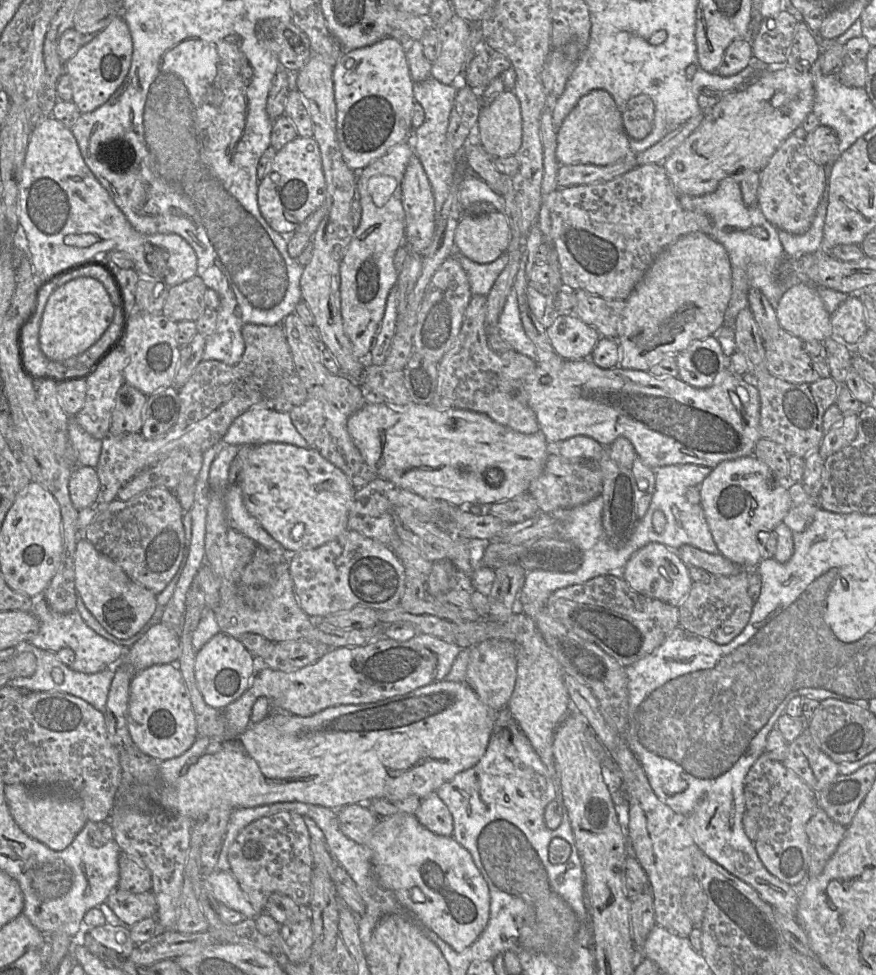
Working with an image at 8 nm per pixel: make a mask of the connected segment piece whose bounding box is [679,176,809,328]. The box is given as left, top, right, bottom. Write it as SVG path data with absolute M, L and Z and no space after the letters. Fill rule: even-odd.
M729 176L722 179L716 190L702 196L680 195L684 209L708 215L713 224L711 237L723 245L728 253L732 269L732 291L725 312L724 325L734 327L738 313L748 307L749 288L759 289L775 308L783 294L794 284L809 283L798 270L798 263L790 259L790 267L783 261L787 255L779 239L779 230L770 223L758 205L748 207L744 204L741 189L736 180ZM762 227L767 230L768 238L759 239L752 229Z

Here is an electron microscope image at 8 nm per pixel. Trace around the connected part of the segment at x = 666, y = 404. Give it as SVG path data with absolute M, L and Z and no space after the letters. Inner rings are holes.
M591 359L563 360L559 368L538 362L533 373L527 377L526 391L528 405L536 414L539 431L553 447L577 435L591 437L604 447L609 447L614 440L623 436L633 444L637 458L652 469L676 464L694 464L713 469L723 461L752 456L757 441L762 438L759 432L759 392L754 385L746 383L728 368L716 376L710 387L699 389L679 377L657 377L649 371L624 369L619 365L603 369Z

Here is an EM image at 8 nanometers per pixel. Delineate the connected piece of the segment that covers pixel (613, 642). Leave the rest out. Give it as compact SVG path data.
M611 575L597 576L585 583L558 589L549 596L545 608L569 631L596 644L623 667L651 654L680 625L678 607L643 596L632 590L623 578Z

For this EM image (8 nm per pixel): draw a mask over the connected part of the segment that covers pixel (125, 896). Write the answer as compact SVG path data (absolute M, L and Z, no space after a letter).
M117 887L109 895L106 904L128 926L155 916L158 910L156 894L153 891L132 893Z

